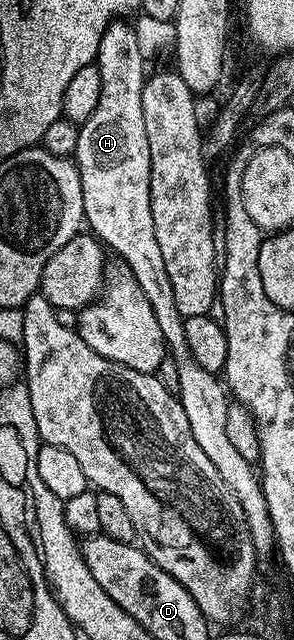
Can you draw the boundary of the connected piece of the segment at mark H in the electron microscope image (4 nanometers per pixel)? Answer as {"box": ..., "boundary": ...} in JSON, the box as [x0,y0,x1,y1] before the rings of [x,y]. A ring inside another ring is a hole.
{"box":[74,19,276,558],"boundary":[[[124,19],[110,22],[106,31],[102,31],[102,43],[98,43],[98,55],[94,63],[98,67],[98,75],[102,75],[102,93],[98,95],[98,107],[94,107],[94,115],[90,115],[90,119],[86,119],[80,126],[78,147],[74,154],[76,170],[82,183],[87,228],[101,245],[116,252],[115,256],[131,271],[149,300],[158,327],[161,328],[165,348],[176,362],[180,382],[177,397],[186,412],[186,419],[189,419],[191,434],[210,463],[217,468],[222,481],[238,499],[257,558],[273,556],[276,536],[259,474],[255,466],[238,453],[226,434],[230,406],[227,388],[217,374],[202,368],[190,351],[186,340],[185,318],[174,303],[173,287],[166,272],[162,251],[159,250],[153,212],[150,211],[150,147],[142,112],[146,60],[138,48],[134,24]]]}

